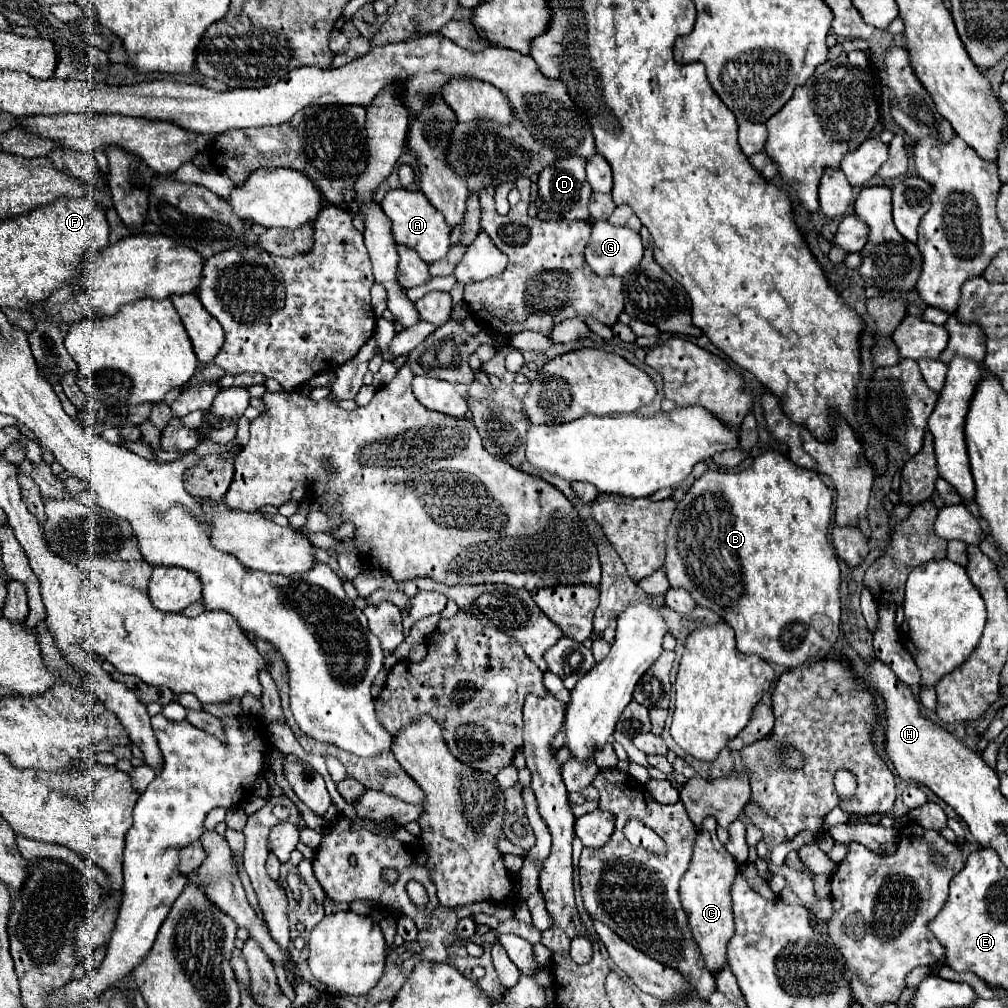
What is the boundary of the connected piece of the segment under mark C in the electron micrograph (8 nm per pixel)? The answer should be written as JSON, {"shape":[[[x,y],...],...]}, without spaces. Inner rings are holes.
{"shape":[[[706,821],[702,833],[698,833],[694,843],[694,855],[690,861],[690,869],[686,871],[682,885],[680,885],[680,899],[688,913],[690,931],[702,951],[706,967],[712,975],[726,963],[726,945],[734,935],[734,915],[732,915],[732,897],[730,887],[736,879],[738,863],[734,857],[724,849],[724,845],[716,837],[714,821]]]}

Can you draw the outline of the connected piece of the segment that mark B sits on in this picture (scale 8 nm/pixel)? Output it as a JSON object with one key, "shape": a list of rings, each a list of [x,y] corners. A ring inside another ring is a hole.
{"shape":[[[764,451],[754,461],[742,469],[742,471],[706,471],[700,479],[694,481],[690,491],[684,495],[684,499],[678,503],[678,509],[674,511],[672,523],[668,525],[666,533],[666,559],[664,559],[664,571],[668,577],[668,583],[672,589],[682,587],[686,589],[700,607],[708,607],[714,613],[718,613],[726,623],[732,625],[736,631],[736,645],[738,651],[746,655],[758,655],[764,661],[778,663],[782,667],[796,667],[812,661],[826,659],[832,651],[832,645],[836,643],[840,635],[840,565],[832,541],[828,539],[828,525],[832,517],[832,491],[822,483],[816,471],[804,469],[794,465],[788,457],[784,457],[778,451]]]}

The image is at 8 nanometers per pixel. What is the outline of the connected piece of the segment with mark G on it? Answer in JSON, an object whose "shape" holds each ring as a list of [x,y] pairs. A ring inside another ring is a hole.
{"shape":[[[604,219],[592,223],[592,235],[586,245],[586,263],[600,275],[622,277],[642,259],[640,235],[632,229],[612,225]]]}

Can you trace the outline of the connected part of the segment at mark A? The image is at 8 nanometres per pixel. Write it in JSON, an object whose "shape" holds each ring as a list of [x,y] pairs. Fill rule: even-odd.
{"shape":[[[392,189],[386,193],[380,207],[386,213],[386,217],[392,221],[392,235],[396,243],[416,249],[426,263],[434,263],[446,257],[450,249],[450,225],[446,223],[444,215],[438,209],[434,209],[430,201],[426,201],[426,197],[420,191]]]}

